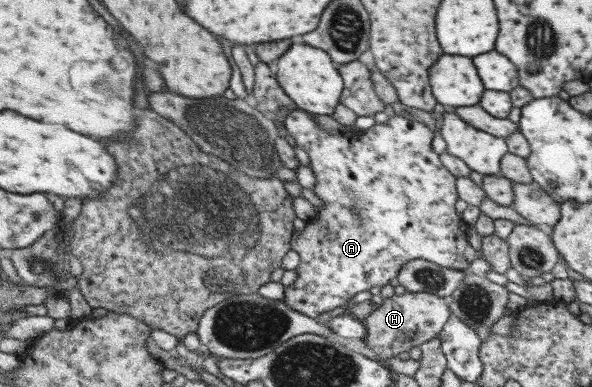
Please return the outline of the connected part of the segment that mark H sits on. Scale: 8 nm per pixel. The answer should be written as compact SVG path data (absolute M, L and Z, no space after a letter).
M407 291L401 295L393 294L391 298L378 300L374 303L373 311L362 320L366 336L361 341L380 359L393 357L411 347L417 347L423 342L438 337L451 314L446 302L446 299L432 293Z

